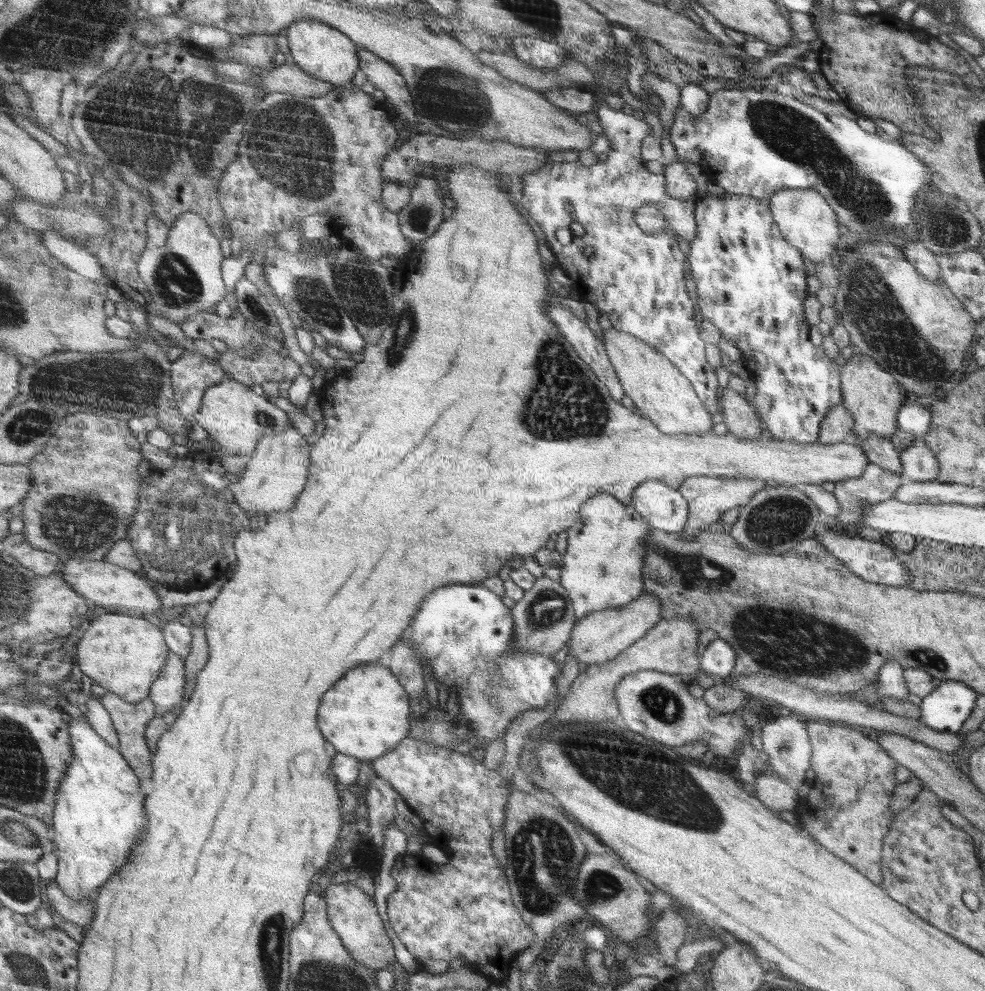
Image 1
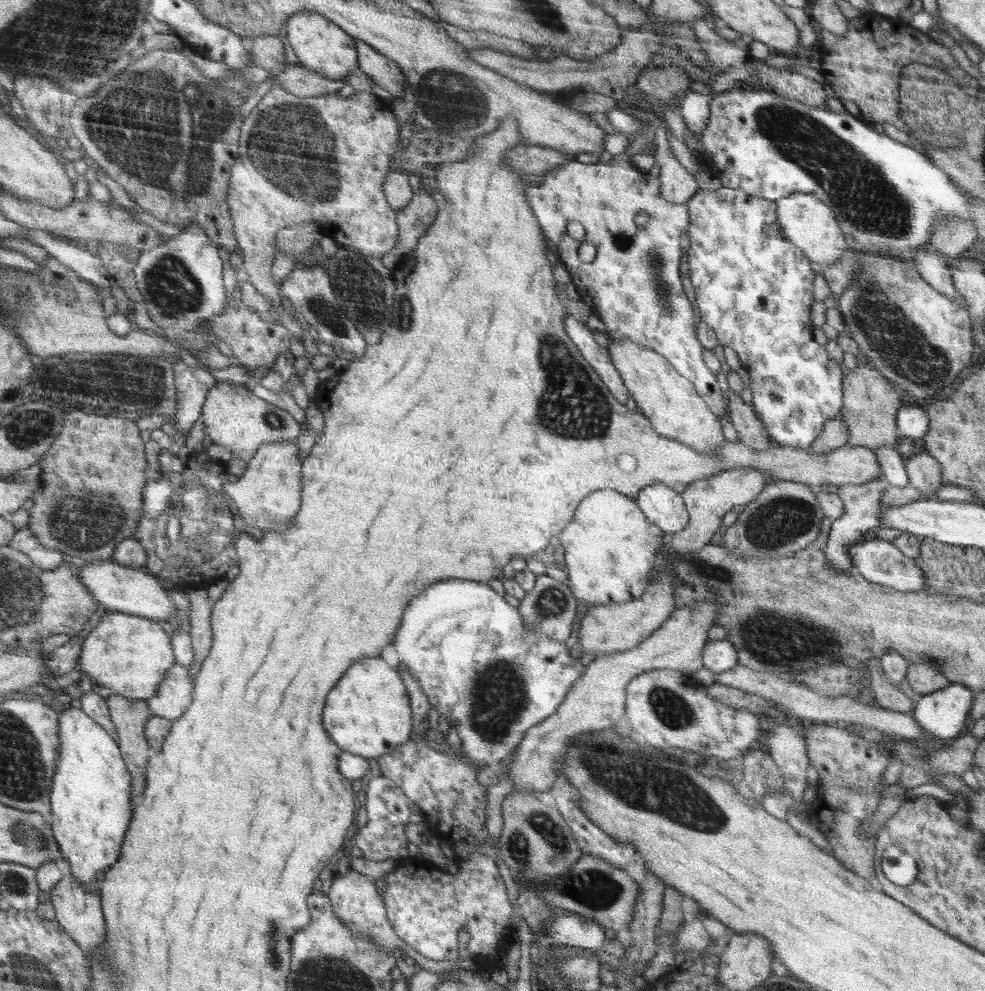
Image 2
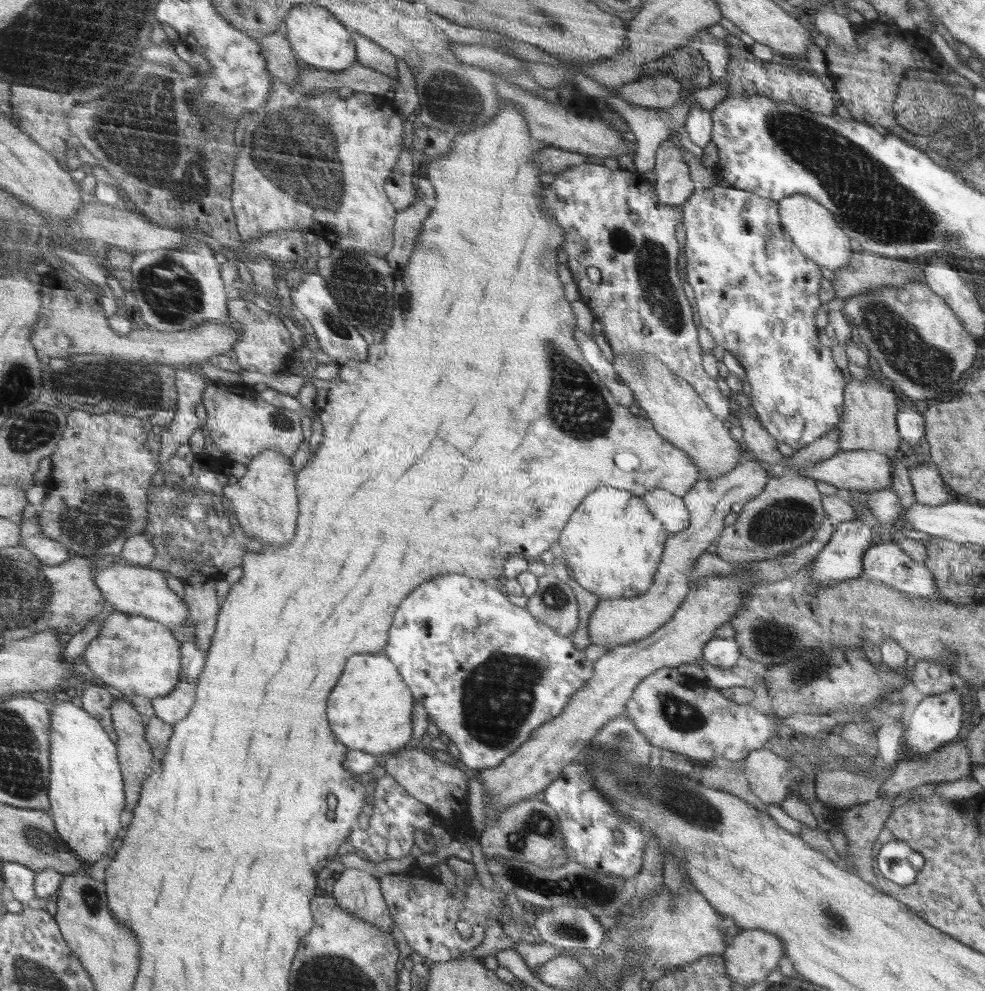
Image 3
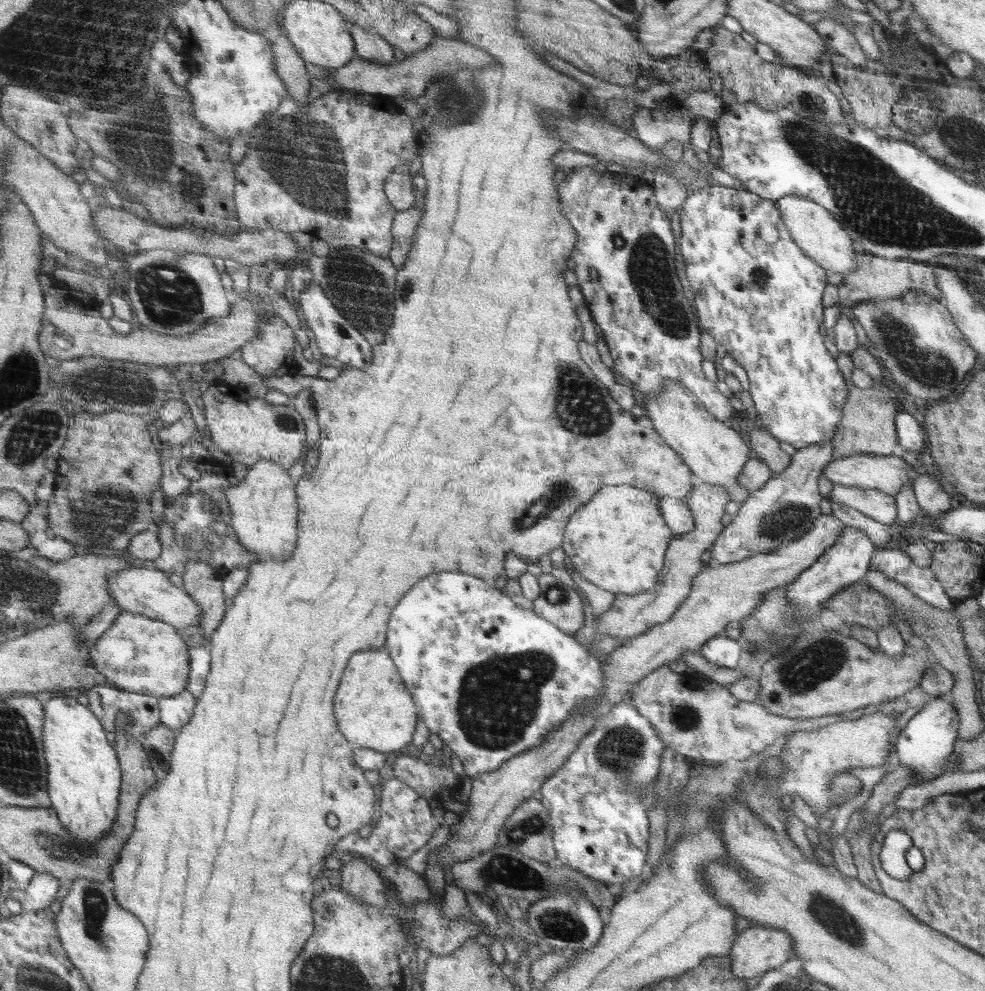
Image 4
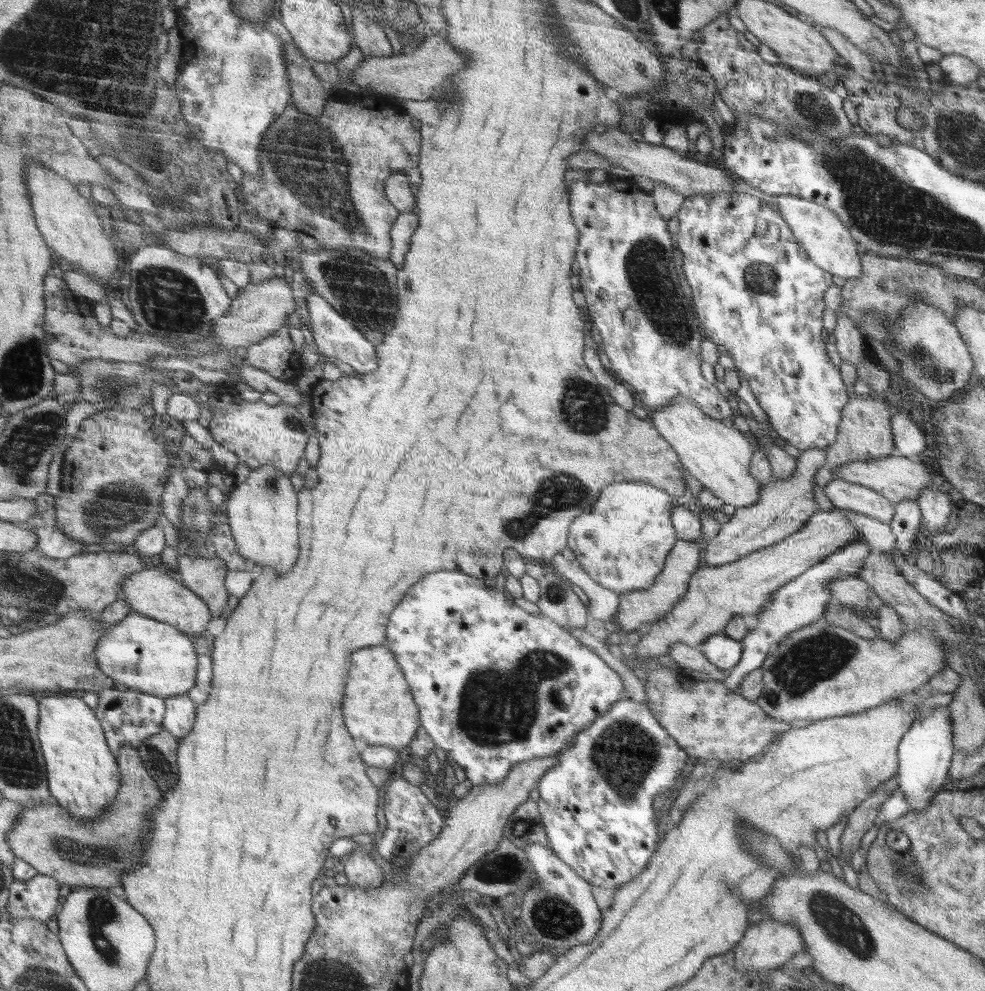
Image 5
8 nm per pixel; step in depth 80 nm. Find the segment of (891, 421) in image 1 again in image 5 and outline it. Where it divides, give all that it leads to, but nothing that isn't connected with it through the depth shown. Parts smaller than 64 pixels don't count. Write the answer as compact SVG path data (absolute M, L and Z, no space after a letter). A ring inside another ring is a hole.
M853 393L849 404L841 416L837 440L826 447L826 468L833 471L846 463L868 459L879 459L890 456L894 450L895 438L892 438L893 426L890 426L890 410L884 400L876 398L872 393L858 395Z

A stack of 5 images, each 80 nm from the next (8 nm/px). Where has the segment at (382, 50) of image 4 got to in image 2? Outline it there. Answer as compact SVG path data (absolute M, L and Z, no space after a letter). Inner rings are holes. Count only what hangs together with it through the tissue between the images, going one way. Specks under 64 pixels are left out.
M360 39L357 40L357 49L359 68L372 78L375 85L390 92L394 98L405 95L406 78L397 62Z

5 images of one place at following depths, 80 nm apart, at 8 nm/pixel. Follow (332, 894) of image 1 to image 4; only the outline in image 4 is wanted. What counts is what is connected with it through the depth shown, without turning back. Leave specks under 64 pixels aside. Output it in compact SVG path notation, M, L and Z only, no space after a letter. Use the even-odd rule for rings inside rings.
M350 856L337 873L340 877L338 888L360 898L369 906L384 908L389 904L384 896L384 882L380 880L378 872L364 864L361 856Z

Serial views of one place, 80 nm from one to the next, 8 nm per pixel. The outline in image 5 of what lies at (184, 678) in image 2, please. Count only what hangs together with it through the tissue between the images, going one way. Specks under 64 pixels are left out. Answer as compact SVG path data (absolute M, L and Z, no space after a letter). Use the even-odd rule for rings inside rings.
M186 693L166 697L165 727L178 741L186 738L197 717L197 705Z

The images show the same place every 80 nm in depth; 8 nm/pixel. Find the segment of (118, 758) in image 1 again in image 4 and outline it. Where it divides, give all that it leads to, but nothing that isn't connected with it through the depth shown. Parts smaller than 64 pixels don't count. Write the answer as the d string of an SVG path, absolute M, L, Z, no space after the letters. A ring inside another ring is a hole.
M46 698L43 706L46 712L43 734L48 767L47 791L51 807L58 812L58 819L65 829L73 834L73 838L85 844L92 842L93 845L95 840L99 840L117 821L122 781L120 760L117 758L116 749L110 746L99 720L90 708L80 705L76 698Z

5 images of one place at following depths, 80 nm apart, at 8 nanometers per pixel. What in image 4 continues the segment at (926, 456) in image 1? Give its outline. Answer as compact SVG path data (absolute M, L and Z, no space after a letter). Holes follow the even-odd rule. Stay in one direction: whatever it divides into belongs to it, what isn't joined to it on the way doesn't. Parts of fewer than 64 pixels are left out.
M918 474L912 482L912 488L922 514L928 518L941 515L954 503L952 496L936 480L932 480L930 475Z

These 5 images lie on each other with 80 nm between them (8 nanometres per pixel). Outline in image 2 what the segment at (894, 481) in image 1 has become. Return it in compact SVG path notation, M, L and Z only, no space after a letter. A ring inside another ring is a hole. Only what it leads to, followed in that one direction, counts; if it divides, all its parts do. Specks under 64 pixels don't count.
M884 474L880 478L874 478L872 482L864 482L862 486L846 485L837 488L836 493L842 499L843 513L831 522L828 544L825 548L827 561L841 571L850 570L853 567L847 548L858 541L864 541L871 536L872 531L879 526L877 516L881 510L881 498L886 491Z

